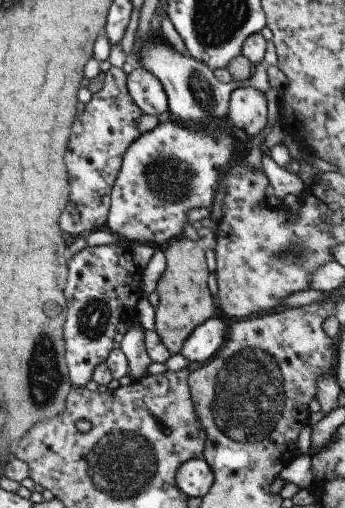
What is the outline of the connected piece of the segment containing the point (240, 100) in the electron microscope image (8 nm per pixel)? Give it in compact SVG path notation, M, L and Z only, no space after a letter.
M237 87L229 95L227 117L249 138L263 131L266 119L265 96L253 87Z

